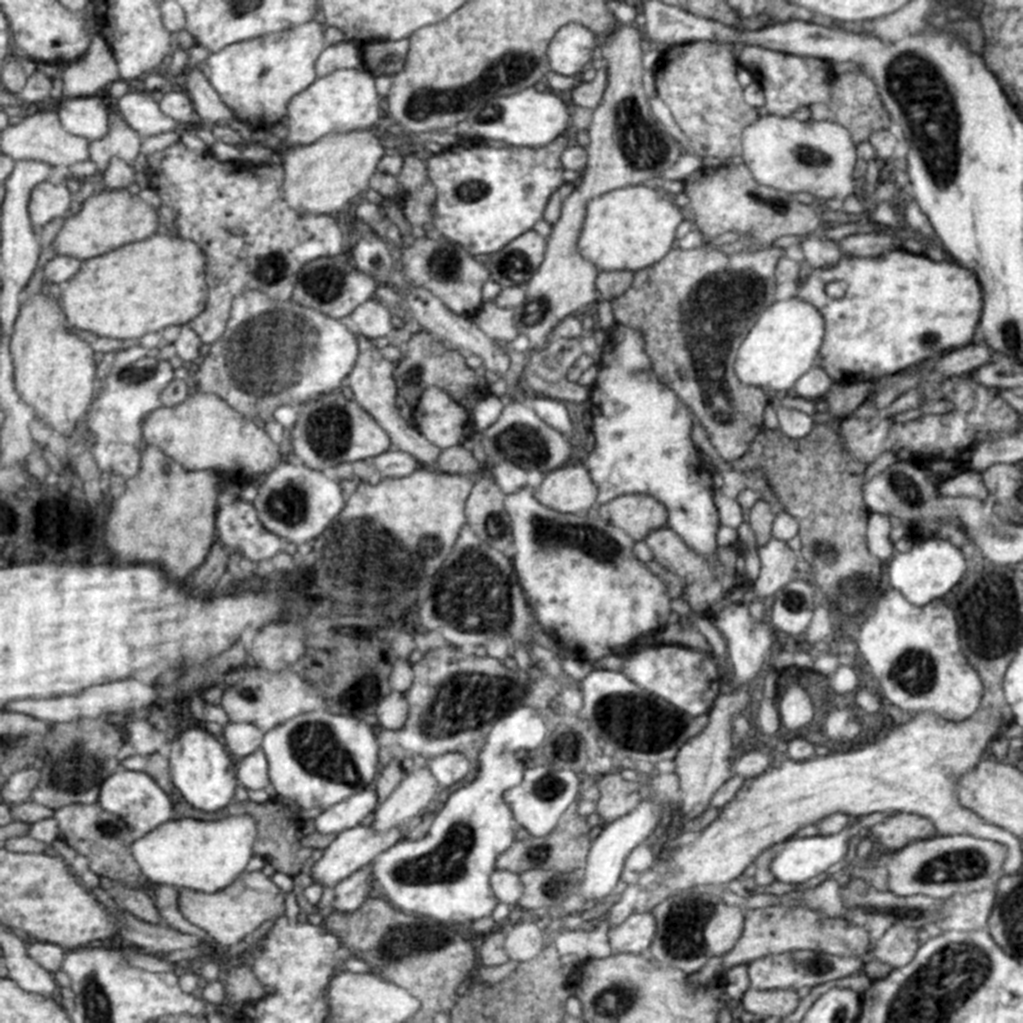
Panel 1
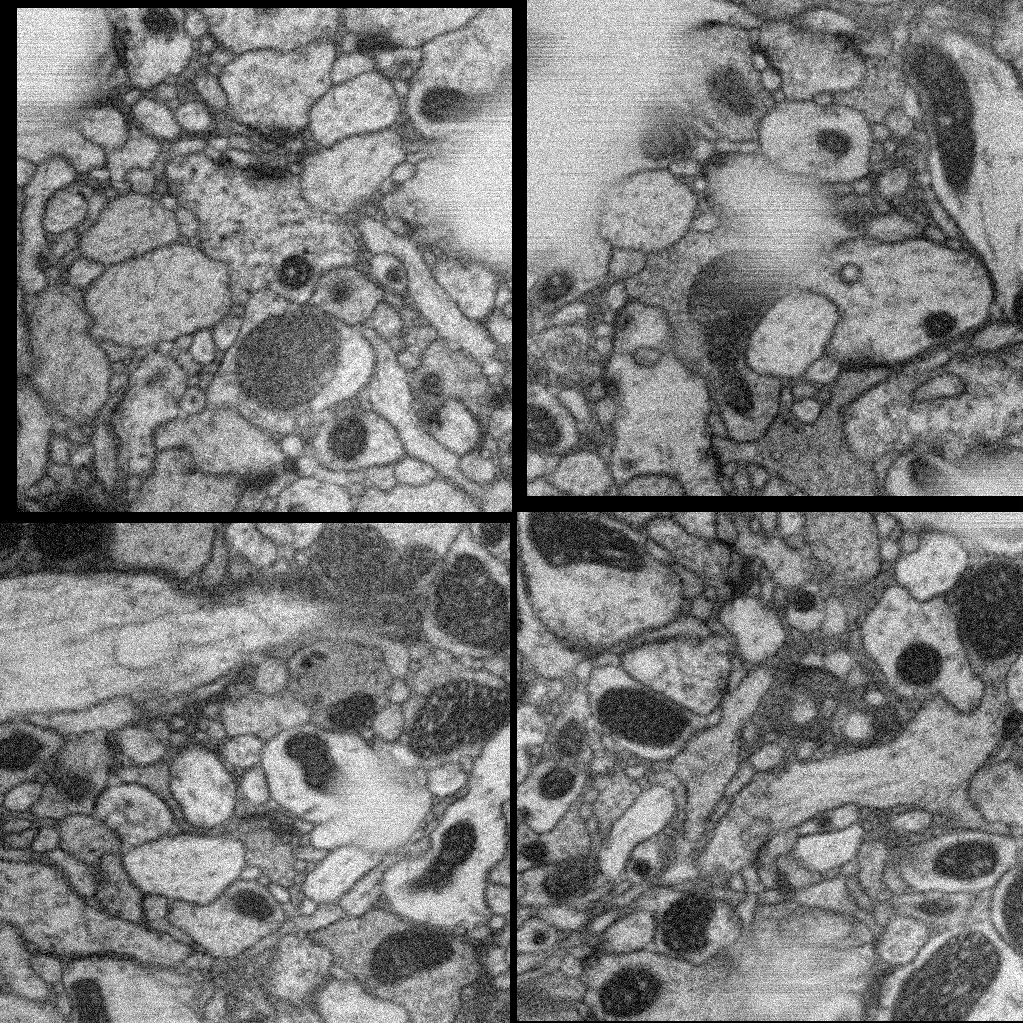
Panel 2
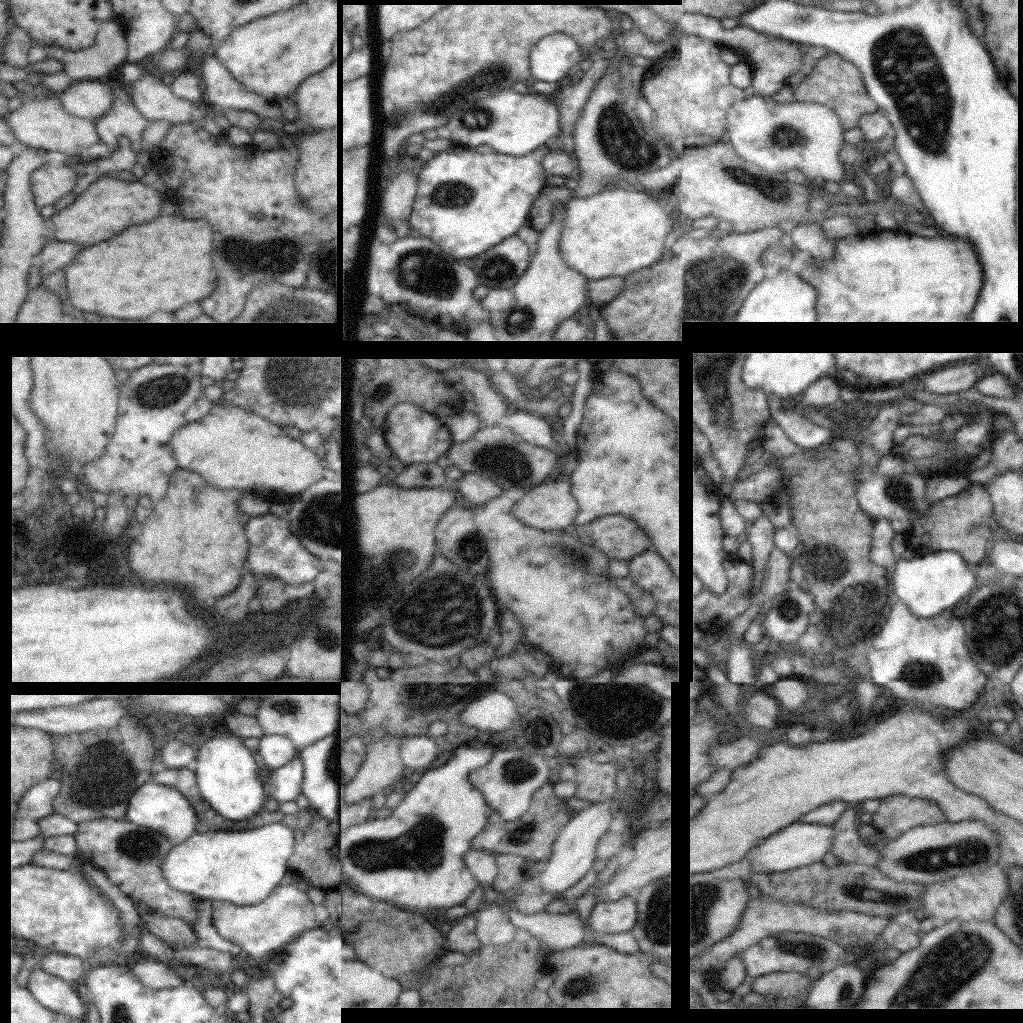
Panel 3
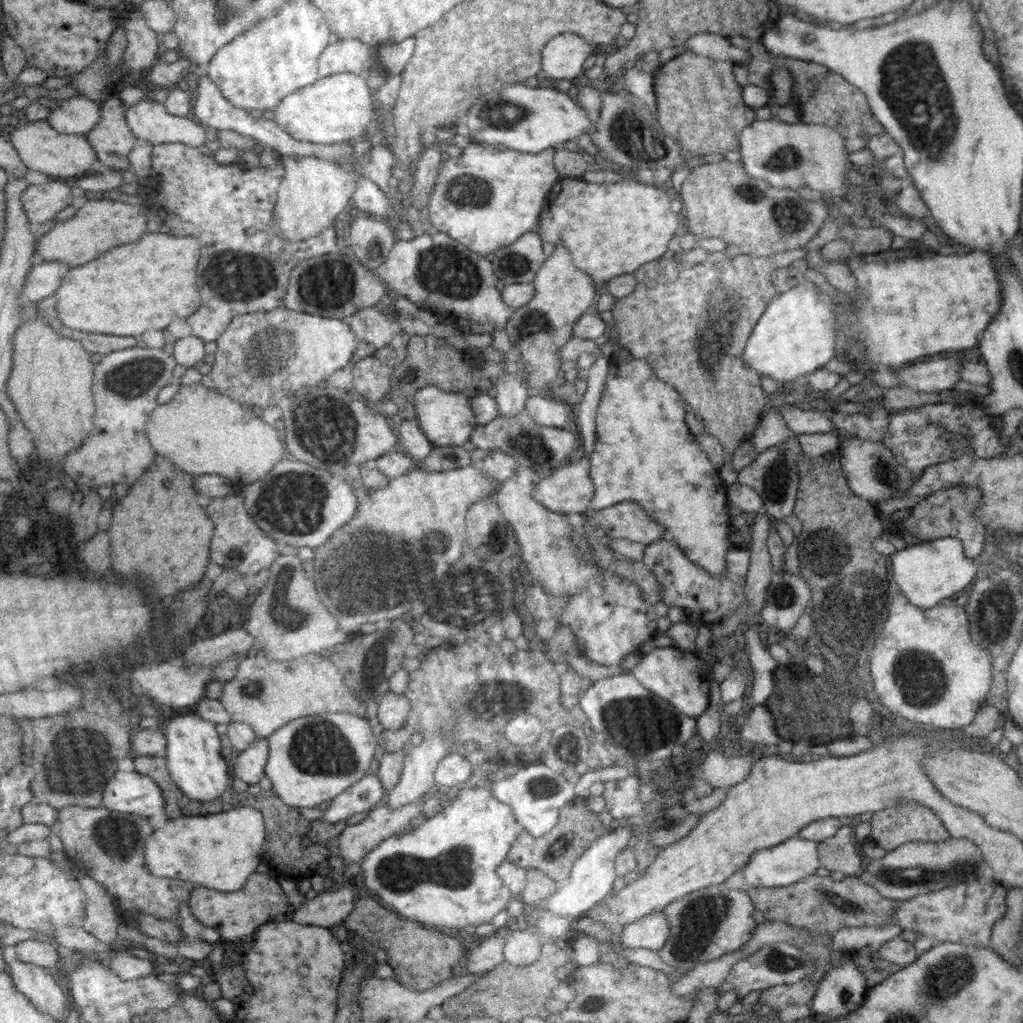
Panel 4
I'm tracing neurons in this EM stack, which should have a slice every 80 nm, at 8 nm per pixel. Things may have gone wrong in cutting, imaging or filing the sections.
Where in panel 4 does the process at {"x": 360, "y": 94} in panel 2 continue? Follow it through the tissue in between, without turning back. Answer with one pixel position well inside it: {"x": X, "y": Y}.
{"x": 337, "y": 109}

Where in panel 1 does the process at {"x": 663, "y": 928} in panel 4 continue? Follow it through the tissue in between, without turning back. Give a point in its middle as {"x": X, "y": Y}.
{"x": 636, "y": 933}

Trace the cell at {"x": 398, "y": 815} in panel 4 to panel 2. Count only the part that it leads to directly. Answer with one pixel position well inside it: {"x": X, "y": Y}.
{"x": 334, "y": 877}

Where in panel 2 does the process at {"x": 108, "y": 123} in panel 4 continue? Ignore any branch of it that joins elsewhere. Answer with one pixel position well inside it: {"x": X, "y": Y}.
{"x": 141, "y": 152}

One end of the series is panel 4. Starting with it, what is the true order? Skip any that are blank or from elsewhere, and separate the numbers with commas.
4, 3, 1, 2

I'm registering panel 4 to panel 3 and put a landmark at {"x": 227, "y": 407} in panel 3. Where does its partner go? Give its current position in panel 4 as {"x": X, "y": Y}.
{"x": 197, "y": 390}

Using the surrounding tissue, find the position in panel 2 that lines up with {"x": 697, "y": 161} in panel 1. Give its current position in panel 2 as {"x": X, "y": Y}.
{"x": 712, "y": 145}

